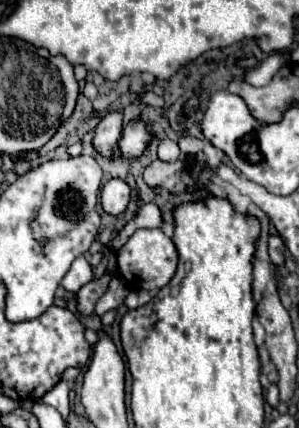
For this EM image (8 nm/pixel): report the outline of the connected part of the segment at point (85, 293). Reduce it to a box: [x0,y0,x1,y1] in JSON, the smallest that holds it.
[76,275,112,317]

